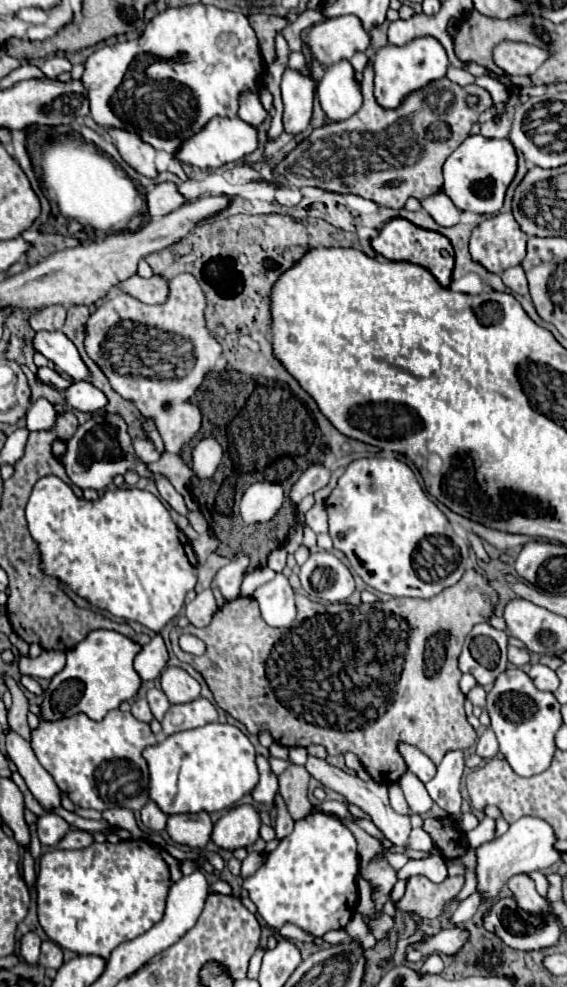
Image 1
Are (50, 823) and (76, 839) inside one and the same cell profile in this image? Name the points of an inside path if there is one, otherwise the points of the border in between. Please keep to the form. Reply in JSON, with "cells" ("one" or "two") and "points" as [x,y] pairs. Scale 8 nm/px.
{"cells":"two","points":[[55,848],[60,839],[72,828]]}

